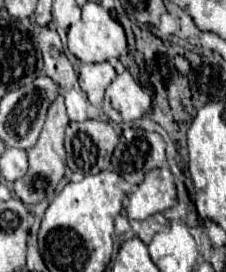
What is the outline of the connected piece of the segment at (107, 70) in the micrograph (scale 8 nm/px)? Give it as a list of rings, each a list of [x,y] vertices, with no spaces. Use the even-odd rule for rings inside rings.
[[[109,62],[101,64],[83,64],[79,70],[79,82],[83,92],[89,96],[89,102],[97,108],[103,106],[103,94],[105,88],[115,78],[115,70]]]

